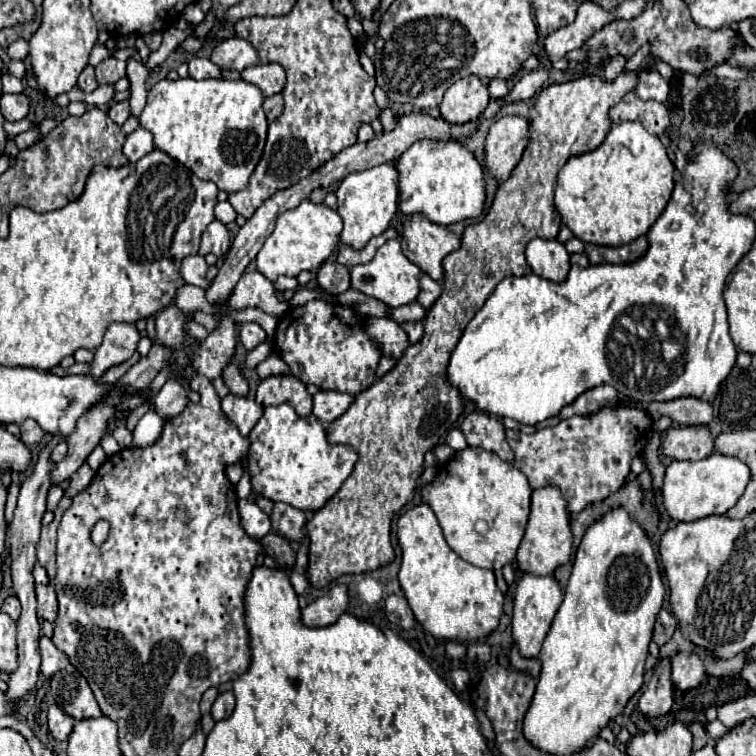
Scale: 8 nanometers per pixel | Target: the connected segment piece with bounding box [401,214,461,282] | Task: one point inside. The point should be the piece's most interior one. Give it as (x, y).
(424, 242)

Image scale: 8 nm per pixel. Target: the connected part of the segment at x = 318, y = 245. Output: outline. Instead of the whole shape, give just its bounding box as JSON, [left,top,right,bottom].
[255,200,341,280]

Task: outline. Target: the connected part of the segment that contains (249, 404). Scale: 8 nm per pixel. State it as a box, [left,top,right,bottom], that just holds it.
[221,394,263,436]

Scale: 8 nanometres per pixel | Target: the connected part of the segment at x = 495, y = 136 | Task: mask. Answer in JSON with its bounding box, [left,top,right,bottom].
[485,116,531,182]

